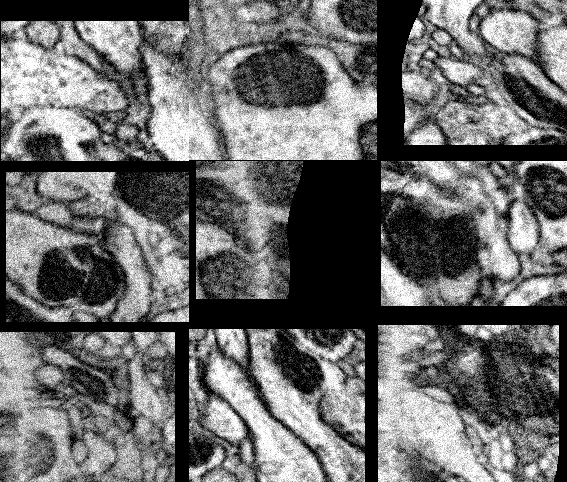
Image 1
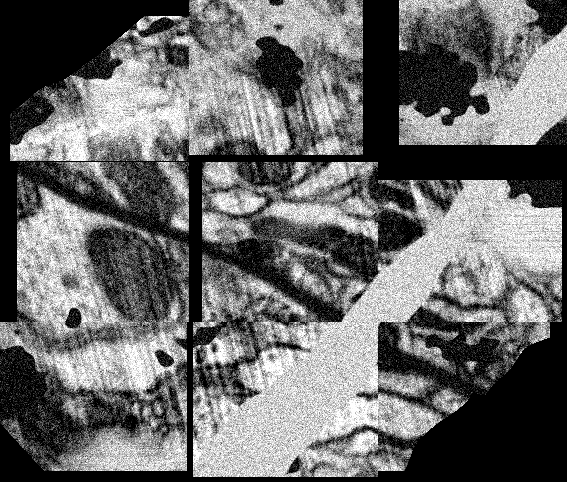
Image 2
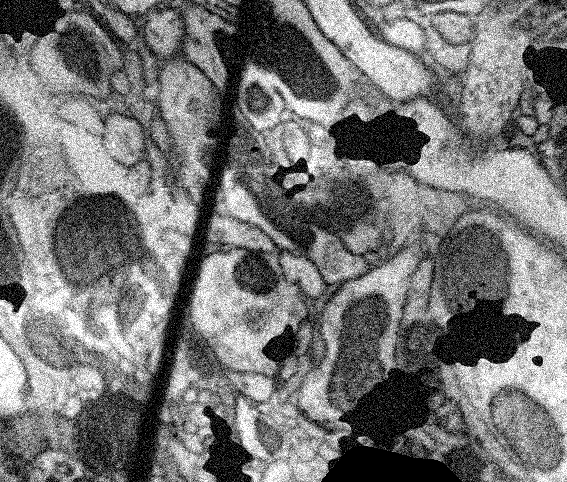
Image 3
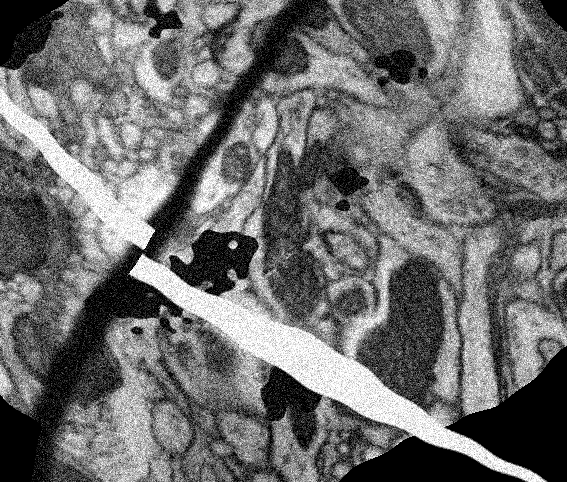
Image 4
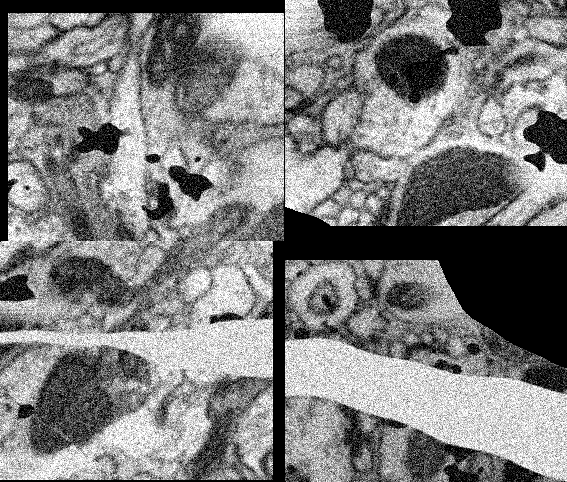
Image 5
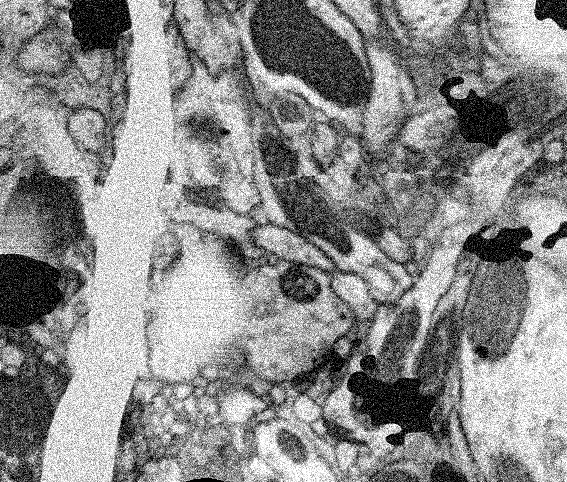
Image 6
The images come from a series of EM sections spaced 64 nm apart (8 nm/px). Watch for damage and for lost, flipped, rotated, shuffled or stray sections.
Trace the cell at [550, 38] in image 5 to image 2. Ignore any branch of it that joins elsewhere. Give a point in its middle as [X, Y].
[341, 169]

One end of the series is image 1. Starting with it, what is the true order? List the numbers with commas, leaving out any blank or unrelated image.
1, 2, 3, 4, 6, 5

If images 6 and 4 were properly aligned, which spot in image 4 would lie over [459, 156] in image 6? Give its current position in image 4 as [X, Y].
[459, 175]

